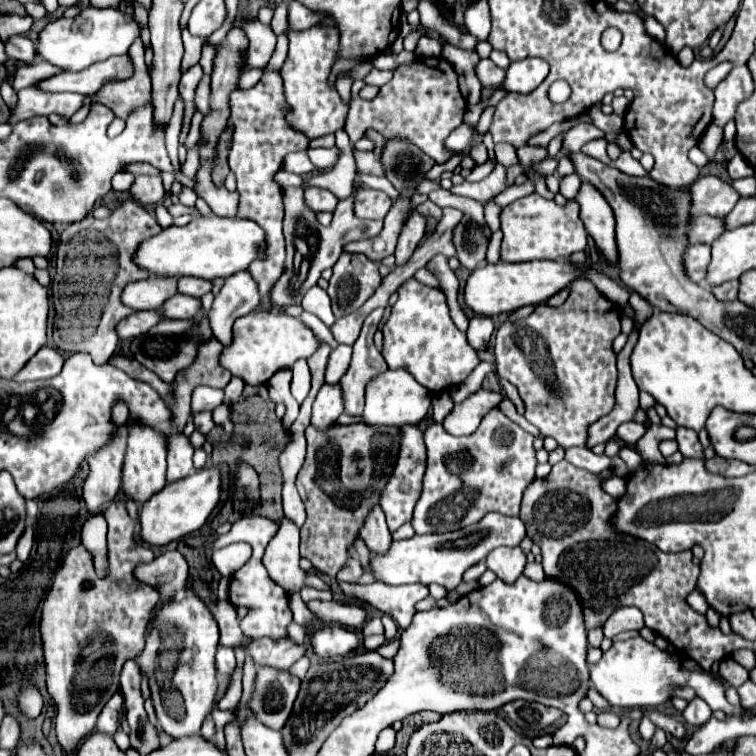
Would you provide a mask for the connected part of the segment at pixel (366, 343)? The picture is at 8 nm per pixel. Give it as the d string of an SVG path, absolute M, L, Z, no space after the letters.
M375 309L367 315L359 339L353 345L351 367L339 381L343 390L343 405L345 405L347 415L363 413L363 393L365 393L367 381L375 373L381 373L387 369L383 355L373 345L374 334L378 330L381 317L383 317L383 309Z

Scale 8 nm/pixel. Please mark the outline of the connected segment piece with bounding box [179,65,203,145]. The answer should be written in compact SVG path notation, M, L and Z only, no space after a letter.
M193 65L189 71L185 71L185 73L183 73L183 77L181 77L181 83L179 83L179 95L181 95L181 97L183 97L183 101L185 101L185 121L183 121L179 136L179 143L181 145L184 145L186 142L193 113L195 113L193 93L195 93L195 87L197 87L197 83L199 83L201 75L203 75L203 69L201 69L201 65Z

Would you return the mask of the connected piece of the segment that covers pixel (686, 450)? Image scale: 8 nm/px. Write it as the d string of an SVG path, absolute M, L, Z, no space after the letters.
M677 427L677 437L675 441L679 443L679 451L683 453L683 457L695 457L695 459L703 459L703 447L697 439L697 431L687 429L687 427Z

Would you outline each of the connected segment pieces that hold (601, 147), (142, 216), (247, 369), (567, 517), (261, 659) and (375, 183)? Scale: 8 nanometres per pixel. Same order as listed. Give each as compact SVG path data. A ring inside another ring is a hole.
M605 138L593 139L593 141L589 141L587 145L583 145L581 151L583 151L585 155L593 157L593 159L599 159L601 163L607 163L607 165L611 165L613 161L609 159L609 155L607 155L605 147L607 147L607 141L605 141Z
M125 203L113 211L107 221L87 221L71 225L61 235L55 255L55 275L49 291L55 307L53 345L65 353L89 353L95 363L107 363L119 345L115 325L133 313L119 301L123 285L143 279L143 273L131 265L135 245L161 231L155 215L141 205Z
M251 311L235 321L233 341L223 345L219 355L219 365L241 377L247 385L263 385L281 367L291 367L297 359L309 359L317 349L317 339L309 327L305 327L297 317L289 317L277 311Z
M563 459L557 465L553 465L551 473L545 479L535 479L527 487L527 491L523 495L523 503L521 503L521 515L519 515L527 527L527 535L533 539L533 543L537 543L541 547L545 575L563 577L563 581L567 581L567 585L571 585L579 593L583 607L585 607L587 629L603 627L605 619L613 613L613 609L625 607L625 605L635 605L641 609L641 613L645 617L645 625L649 629L653 629L657 635L667 639L681 655L687 655L687 657L699 661L699 665L703 669L709 669L713 663L723 661L735 649L753 647L751 643L743 641L743 637L739 637L735 633L725 635L725 633L721 633L719 627L711 627L705 615L701 615L689 607L687 595L689 595L691 587L697 585L697 577L699 577L699 565L693 563L691 551L677 553L677 555L663 553L647 541L635 541L633 537L619 537L619 533L615 533L609 527L611 513L615 513L615 499L611 495L603 493L599 487L599 479L605 475L609 475L609 471L603 471L597 477Z
M263 637L249 643L249 653L257 665L275 665L277 669L289 669L297 659L305 655L305 651L305 645L297 645L289 637L279 641Z
M358 172L358 178L365 183L366 187L381 190L392 199L397 199L399 196L398 191L393 187L393 185L383 176L376 176L371 174L365 174L363 172Z

